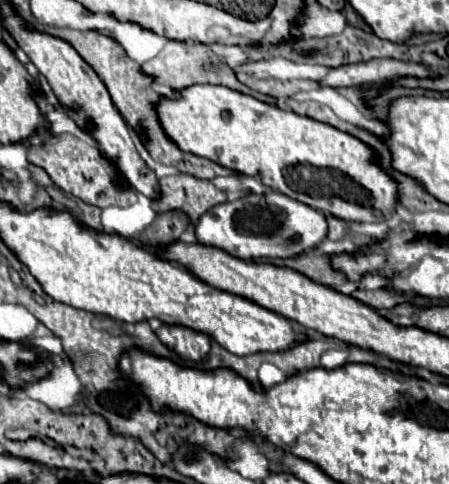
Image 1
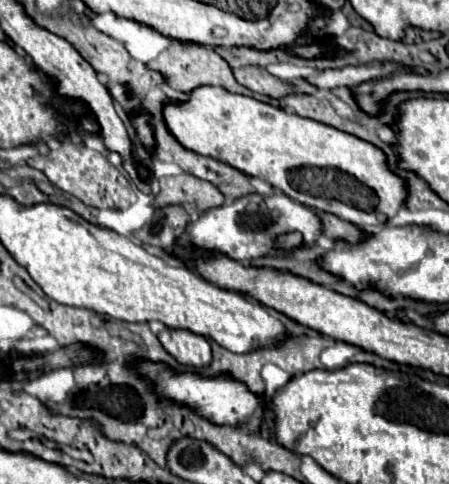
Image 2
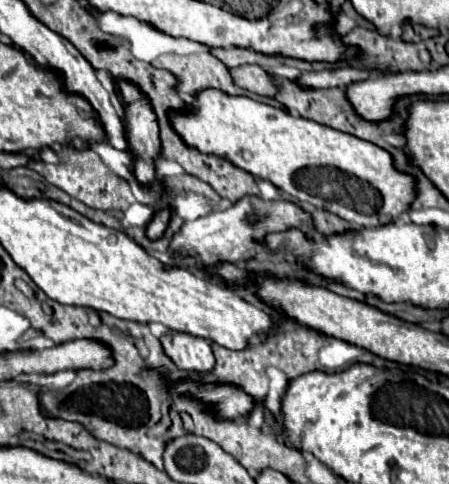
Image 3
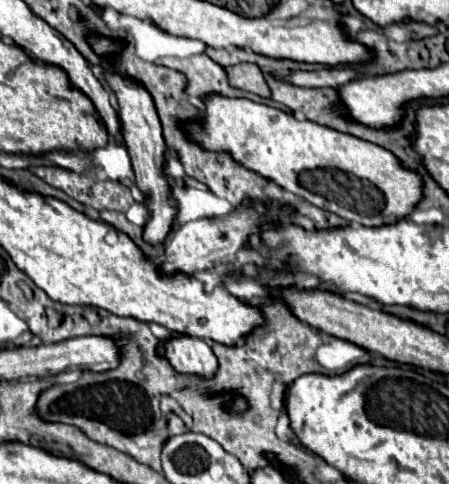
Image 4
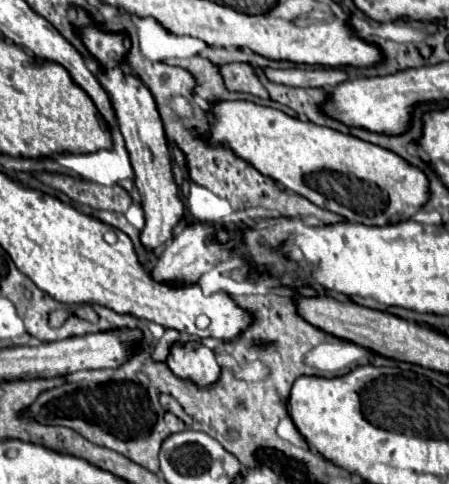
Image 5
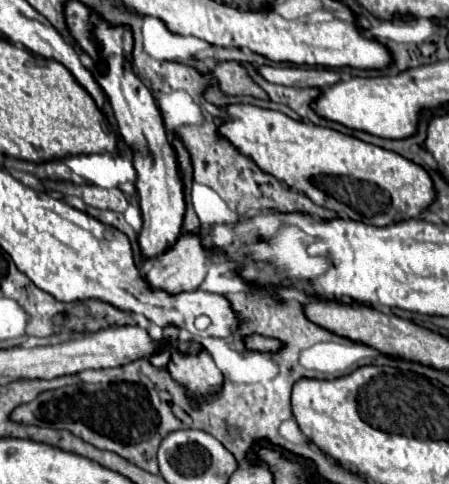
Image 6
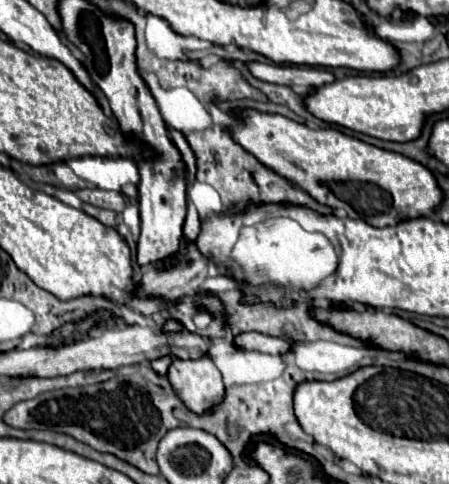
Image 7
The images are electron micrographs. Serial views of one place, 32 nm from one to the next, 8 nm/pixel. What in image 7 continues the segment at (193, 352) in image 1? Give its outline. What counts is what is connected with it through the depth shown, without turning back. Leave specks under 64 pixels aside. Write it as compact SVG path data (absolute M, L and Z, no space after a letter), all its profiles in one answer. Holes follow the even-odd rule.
M174 356L168 378L184 404L196 414L210 410L224 396L222 374L210 356L200 360L176 360Z

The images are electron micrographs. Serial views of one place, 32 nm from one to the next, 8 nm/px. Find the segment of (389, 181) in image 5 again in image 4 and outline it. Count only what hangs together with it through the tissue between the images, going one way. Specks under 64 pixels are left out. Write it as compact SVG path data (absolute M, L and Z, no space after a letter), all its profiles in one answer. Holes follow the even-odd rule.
M216 92L202 96L204 108L200 110L200 118L194 122L182 122L180 130L188 140L200 144L200 148L210 152L228 152L240 166L272 180L286 192L298 196L300 200L314 204L322 210L334 212L348 220L350 224L362 226L384 226L394 224L396 220L414 212L418 200L422 198L422 180L416 172L400 166L398 158L366 140L360 140L352 134L344 134L332 130L328 126L320 126L312 120L298 120L292 114L286 114L278 108L252 102L248 98L226 98Z

